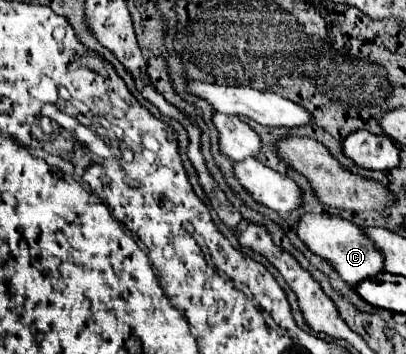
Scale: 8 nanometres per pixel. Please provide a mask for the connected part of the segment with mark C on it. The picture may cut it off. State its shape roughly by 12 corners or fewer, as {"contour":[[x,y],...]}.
{"contour":[[305,213],[297,235],[351,285],[383,255],[347,219]]}

